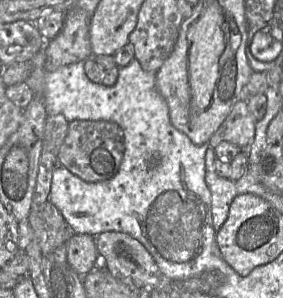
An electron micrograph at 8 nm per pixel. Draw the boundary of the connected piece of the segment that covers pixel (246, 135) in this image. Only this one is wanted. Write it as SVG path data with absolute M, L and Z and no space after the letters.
M244 99L237 101L218 130L208 141L216 147L221 142L231 142L241 149L248 149L255 137L256 120Z

